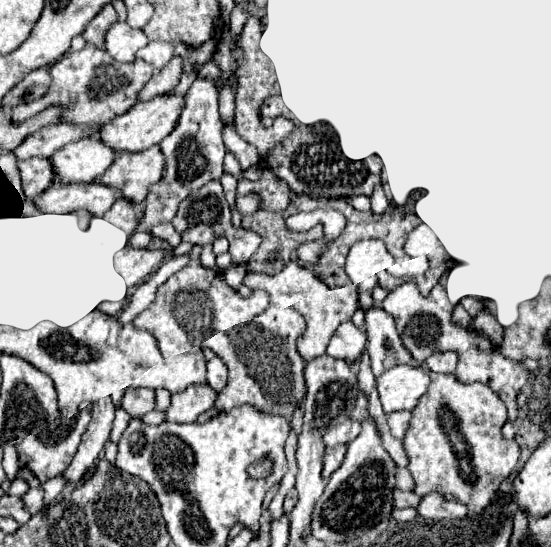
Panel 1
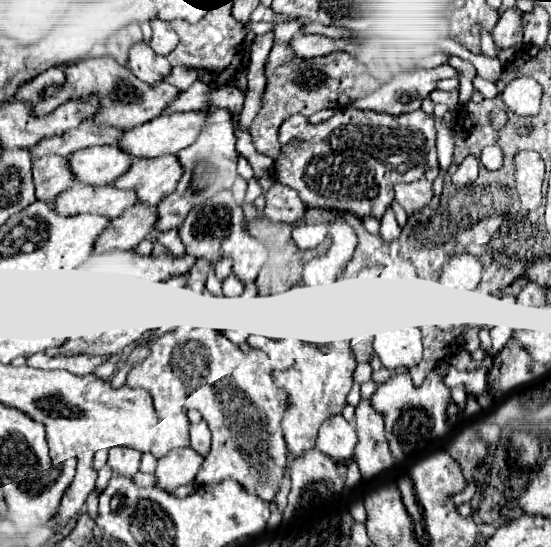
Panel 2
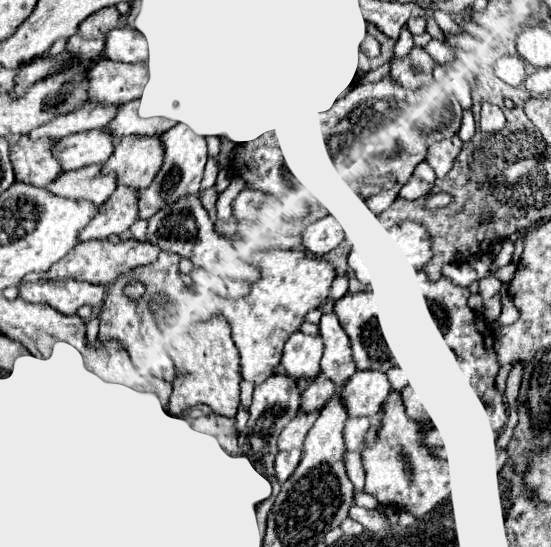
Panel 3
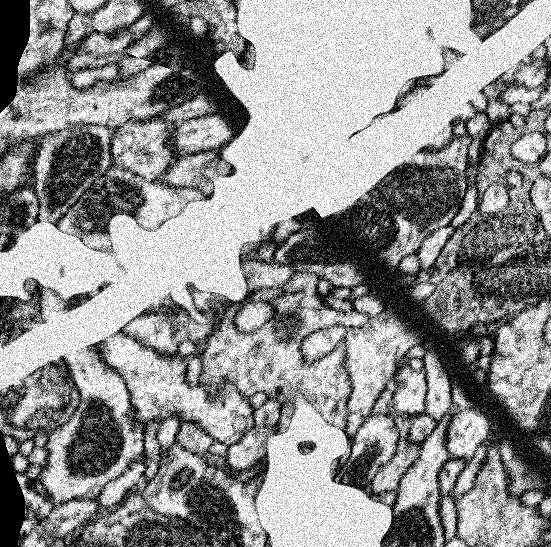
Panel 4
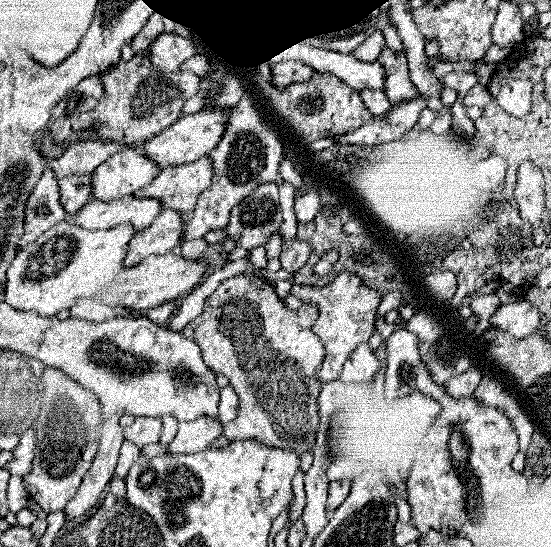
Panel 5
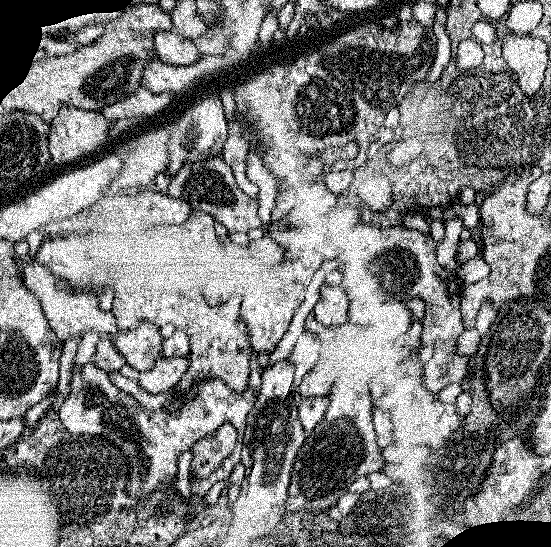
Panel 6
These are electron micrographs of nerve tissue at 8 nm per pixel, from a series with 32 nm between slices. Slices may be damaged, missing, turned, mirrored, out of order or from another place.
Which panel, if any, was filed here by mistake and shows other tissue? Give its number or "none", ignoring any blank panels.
none

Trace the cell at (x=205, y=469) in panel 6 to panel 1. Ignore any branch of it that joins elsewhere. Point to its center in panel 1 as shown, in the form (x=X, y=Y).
(x=258, y=470)

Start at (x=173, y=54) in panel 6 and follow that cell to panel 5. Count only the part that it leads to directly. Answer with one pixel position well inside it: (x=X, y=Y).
(x=169, y=52)

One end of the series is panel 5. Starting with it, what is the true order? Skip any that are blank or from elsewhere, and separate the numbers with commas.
5, 1, 2, 3, 4, 6

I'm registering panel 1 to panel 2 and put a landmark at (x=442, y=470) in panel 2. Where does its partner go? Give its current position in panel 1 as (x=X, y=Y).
(x=481, y=404)

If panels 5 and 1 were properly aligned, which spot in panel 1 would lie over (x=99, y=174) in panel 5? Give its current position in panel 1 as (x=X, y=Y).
(x=54, y=161)

